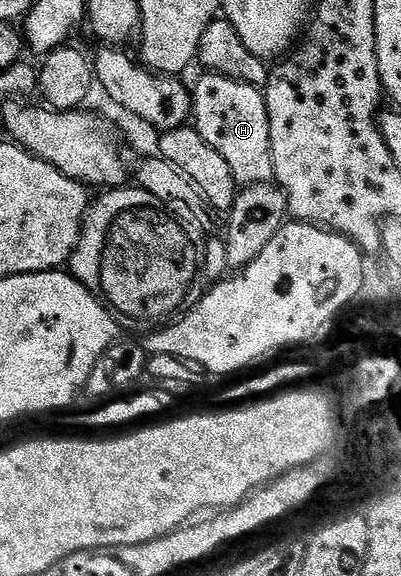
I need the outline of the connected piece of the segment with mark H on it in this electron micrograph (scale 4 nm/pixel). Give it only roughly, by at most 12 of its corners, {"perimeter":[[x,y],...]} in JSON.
{"perimeter":[[218,73],[192,86],[195,128],[238,186],[273,181],[265,94]]}

